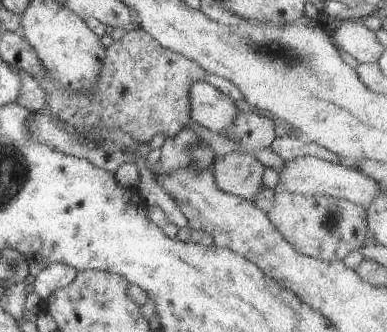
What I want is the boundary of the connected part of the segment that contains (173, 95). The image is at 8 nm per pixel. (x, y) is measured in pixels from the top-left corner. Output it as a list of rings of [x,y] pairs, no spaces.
[[[137,29],[126,32],[122,39],[105,49],[101,79],[88,94],[70,96],[51,80],[39,76],[34,79],[44,91],[51,113],[67,125],[86,130],[98,127],[107,131],[122,131],[138,142],[149,143],[156,135],[163,135],[165,139],[177,135],[191,121],[189,90],[194,81],[205,81],[206,73],[195,61],[161,47],[148,33]]]

